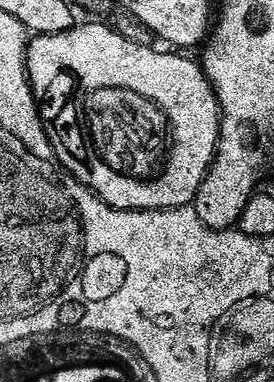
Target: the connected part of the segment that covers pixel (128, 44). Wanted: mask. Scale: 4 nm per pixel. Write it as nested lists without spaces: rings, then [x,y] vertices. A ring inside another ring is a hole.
[[[85,24],[54,36],[33,36],[29,42],[29,85],[33,88],[33,97],[41,109],[41,120],[45,124],[45,133],[49,136],[57,160],[83,186],[91,189],[104,204],[124,212],[160,212],[162,208],[188,208],[203,186],[203,178],[213,165],[217,156],[217,144],[221,138],[221,105],[217,102],[217,93],[205,77],[205,69],[200,63],[188,60],[188,55],[173,50],[156,52],[156,47],[136,44],[123,38],[116,27],[105,24]]]

